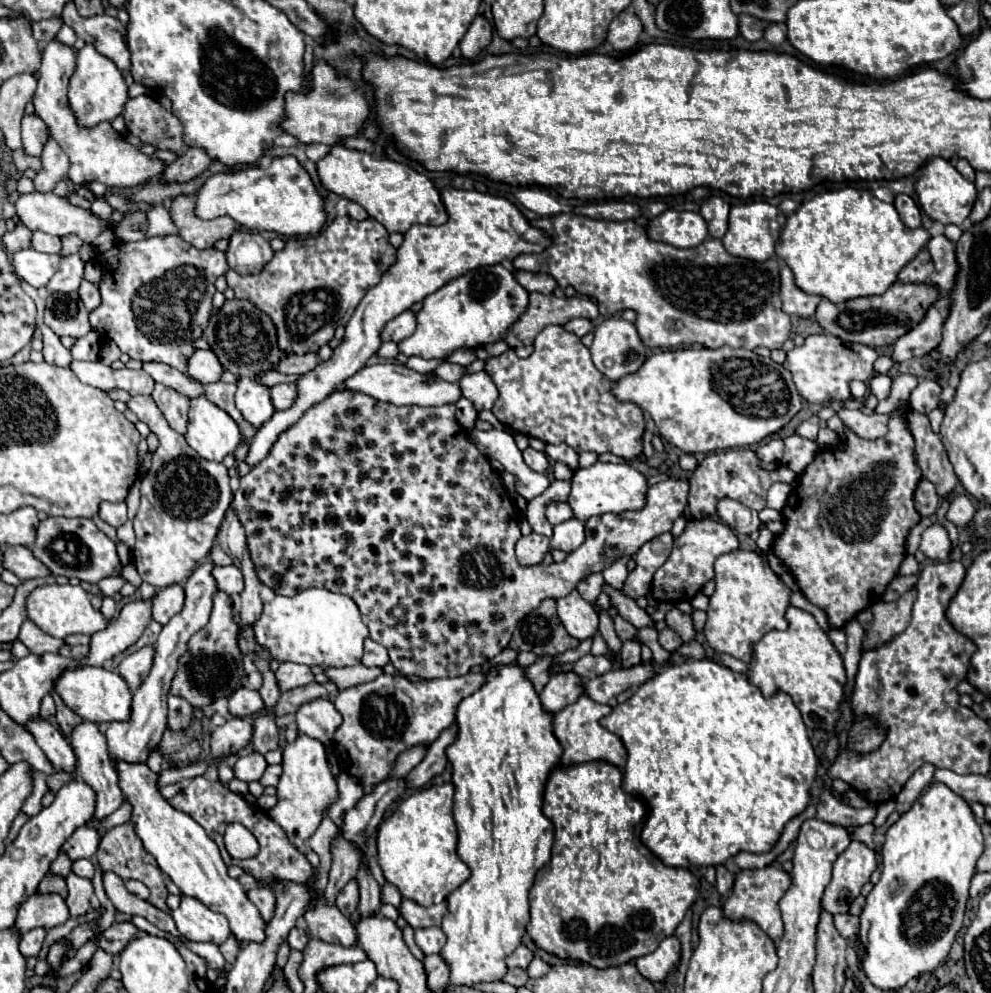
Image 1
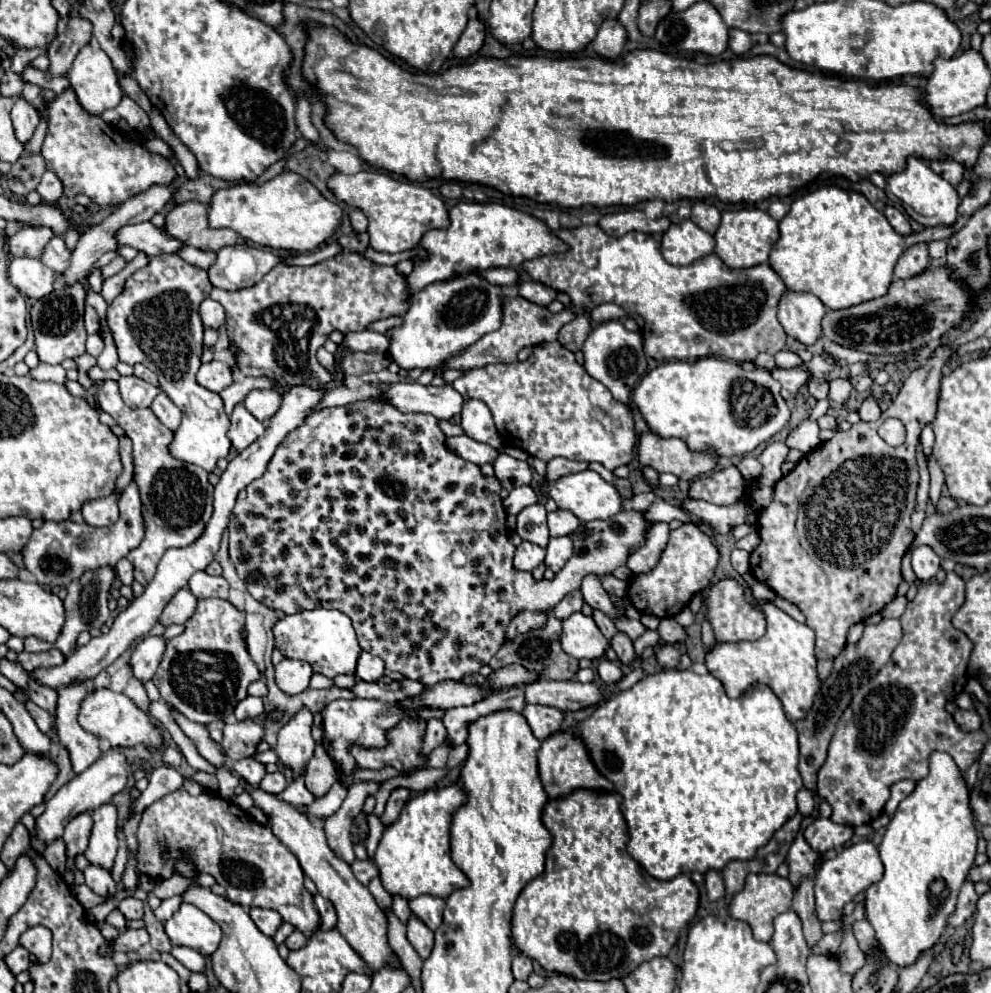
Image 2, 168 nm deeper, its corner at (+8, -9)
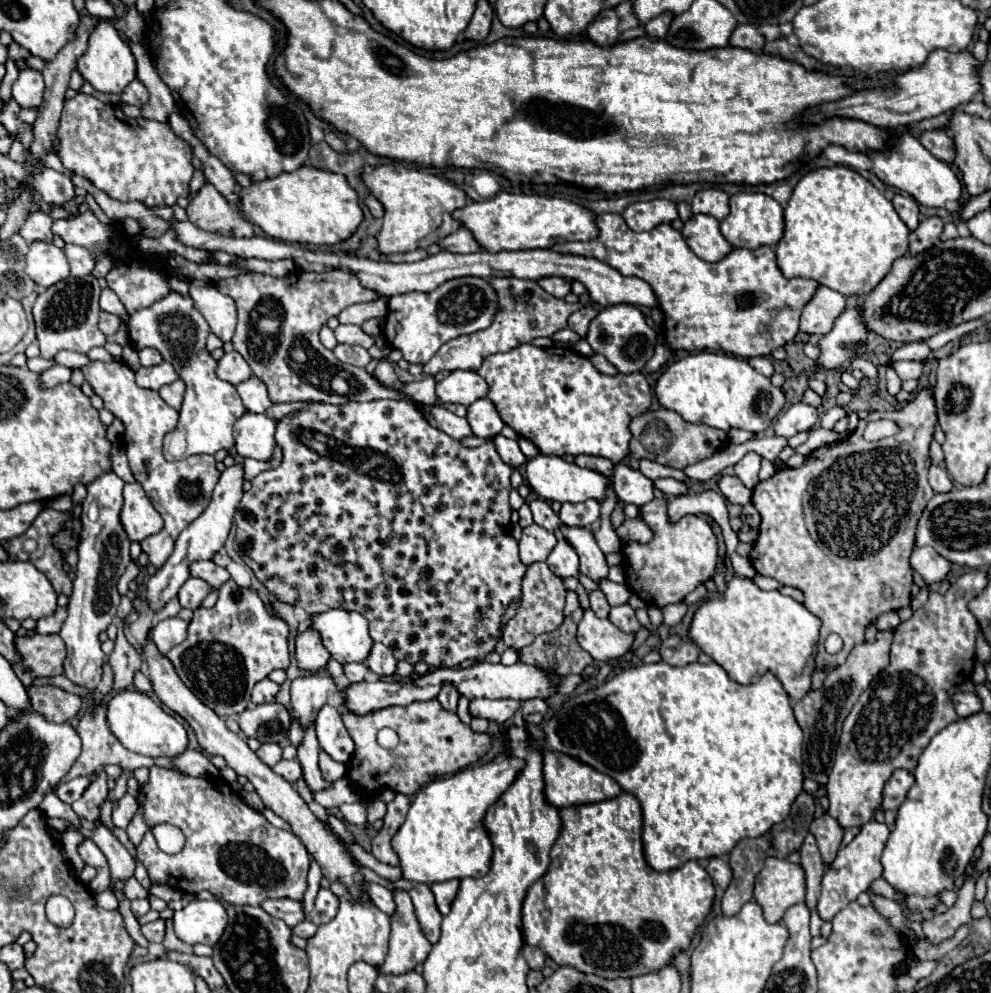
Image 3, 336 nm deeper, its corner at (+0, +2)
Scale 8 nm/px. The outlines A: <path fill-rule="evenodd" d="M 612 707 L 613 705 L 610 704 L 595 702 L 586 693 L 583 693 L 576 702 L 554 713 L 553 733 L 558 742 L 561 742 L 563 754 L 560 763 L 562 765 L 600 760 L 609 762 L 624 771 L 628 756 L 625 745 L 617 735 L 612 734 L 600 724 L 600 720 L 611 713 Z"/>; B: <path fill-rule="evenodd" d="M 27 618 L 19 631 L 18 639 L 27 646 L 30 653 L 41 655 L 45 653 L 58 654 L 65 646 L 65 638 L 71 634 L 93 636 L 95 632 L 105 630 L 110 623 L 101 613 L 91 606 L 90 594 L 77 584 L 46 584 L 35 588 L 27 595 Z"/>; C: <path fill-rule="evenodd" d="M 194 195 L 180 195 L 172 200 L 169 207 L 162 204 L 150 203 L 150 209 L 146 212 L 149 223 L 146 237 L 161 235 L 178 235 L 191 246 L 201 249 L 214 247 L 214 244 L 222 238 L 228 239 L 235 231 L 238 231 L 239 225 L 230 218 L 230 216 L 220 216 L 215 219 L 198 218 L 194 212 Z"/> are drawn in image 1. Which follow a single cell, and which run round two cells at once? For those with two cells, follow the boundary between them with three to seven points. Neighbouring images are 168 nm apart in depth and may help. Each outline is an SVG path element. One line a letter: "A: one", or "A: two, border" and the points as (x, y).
A: one
B: two, border (27, 617), (45, 632), (63, 640)
C: two, border (167, 207), (168, 214), (178, 234)

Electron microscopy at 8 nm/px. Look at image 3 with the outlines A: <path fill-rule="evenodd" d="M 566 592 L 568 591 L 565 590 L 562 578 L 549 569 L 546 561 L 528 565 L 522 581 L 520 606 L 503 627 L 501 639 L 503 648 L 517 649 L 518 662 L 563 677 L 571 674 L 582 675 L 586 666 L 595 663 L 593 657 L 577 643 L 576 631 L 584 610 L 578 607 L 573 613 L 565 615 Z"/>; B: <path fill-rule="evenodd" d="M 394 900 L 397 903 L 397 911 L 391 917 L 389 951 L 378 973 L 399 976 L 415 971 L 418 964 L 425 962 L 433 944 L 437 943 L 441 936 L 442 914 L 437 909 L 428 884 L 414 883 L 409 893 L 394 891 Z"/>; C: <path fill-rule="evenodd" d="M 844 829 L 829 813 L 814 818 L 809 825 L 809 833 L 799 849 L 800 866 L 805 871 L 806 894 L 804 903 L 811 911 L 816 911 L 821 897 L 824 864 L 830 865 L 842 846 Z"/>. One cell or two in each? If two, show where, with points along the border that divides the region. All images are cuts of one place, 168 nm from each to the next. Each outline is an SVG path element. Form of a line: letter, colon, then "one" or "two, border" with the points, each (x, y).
A: two, border (566, 615), (554, 629), (539, 634), (531, 643), (517, 649)
B: two, border (409, 893), (414, 916), (423, 935), (432, 944)
C: two, border (809, 833), (814, 838), (824, 863)

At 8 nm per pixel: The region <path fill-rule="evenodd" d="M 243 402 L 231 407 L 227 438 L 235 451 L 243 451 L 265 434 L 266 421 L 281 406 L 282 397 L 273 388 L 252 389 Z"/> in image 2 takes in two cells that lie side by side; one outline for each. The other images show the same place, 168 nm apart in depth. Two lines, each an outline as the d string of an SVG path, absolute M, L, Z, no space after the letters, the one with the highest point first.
M273 388L252 389L246 396L243 398L243 406L255 419L264 423L277 413L282 402L282 397Z
M242 403L231 407L230 426L227 438L235 451L243 451L249 445L256 443L265 434L266 424L255 419Z

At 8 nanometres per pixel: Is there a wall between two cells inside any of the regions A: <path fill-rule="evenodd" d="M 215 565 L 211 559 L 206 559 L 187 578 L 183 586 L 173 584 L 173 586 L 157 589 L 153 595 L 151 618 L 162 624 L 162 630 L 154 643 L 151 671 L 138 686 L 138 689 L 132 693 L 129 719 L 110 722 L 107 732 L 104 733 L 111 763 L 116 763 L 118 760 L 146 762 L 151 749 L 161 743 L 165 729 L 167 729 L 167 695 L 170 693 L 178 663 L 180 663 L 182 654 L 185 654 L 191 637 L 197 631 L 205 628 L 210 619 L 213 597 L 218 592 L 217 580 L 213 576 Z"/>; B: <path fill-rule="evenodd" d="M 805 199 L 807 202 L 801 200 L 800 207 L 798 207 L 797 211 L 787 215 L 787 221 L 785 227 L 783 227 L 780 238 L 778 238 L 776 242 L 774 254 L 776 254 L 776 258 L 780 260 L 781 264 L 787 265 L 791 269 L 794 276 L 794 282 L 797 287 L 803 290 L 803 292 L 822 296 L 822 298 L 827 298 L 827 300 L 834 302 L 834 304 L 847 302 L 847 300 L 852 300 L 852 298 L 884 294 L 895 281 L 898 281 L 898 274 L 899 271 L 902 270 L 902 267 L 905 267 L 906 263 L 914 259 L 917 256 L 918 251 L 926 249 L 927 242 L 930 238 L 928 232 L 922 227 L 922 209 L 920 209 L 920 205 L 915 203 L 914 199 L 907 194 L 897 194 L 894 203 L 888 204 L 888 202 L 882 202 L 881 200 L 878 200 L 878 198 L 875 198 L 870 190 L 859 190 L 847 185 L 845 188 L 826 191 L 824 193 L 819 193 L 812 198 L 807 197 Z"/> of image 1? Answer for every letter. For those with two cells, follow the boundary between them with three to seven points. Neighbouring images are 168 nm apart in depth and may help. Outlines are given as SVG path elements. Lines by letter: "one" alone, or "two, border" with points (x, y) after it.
A: two, border (183, 586), (184, 601), (182, 608), (162, 625)
B: two, border (894, 203), (898, 216), (907, 226), (911, 228), (921, 227)

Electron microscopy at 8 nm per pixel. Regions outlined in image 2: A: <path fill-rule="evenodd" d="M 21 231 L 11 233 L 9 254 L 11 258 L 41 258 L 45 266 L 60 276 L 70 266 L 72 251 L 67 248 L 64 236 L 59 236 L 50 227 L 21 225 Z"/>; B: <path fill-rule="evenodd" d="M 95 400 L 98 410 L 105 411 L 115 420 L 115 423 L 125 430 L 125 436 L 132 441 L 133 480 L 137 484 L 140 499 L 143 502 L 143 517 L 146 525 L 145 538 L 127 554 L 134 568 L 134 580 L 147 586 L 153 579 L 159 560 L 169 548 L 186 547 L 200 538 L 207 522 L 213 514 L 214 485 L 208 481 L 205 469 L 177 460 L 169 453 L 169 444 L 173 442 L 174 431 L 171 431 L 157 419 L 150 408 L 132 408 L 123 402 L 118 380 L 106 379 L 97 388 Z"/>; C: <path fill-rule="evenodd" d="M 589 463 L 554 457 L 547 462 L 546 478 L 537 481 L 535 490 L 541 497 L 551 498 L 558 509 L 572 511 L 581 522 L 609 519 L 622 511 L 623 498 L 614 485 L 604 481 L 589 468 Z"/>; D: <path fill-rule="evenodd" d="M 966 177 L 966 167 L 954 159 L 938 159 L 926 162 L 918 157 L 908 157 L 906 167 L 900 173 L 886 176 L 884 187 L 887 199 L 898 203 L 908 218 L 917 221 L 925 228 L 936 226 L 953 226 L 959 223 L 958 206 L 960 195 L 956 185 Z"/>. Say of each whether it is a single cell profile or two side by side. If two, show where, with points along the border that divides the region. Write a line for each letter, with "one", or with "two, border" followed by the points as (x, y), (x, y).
A: two, border (56, 234), (41, 251), (40, 257)
B: one
C: two, border (587, 468), (557, 478), (545, 479)
D: two, border (929, 162), (928, 166), (933, 171), (955, 186)

